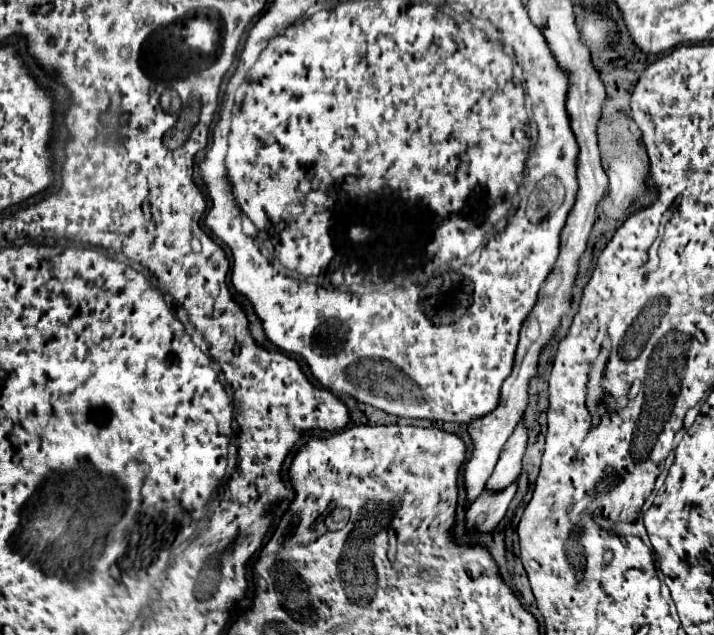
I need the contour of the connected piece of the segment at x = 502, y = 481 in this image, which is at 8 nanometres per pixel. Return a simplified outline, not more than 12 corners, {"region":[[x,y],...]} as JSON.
{"region":[[520,421],[494,473],[488,491],[504,491],[522,469],[528,431]]}

